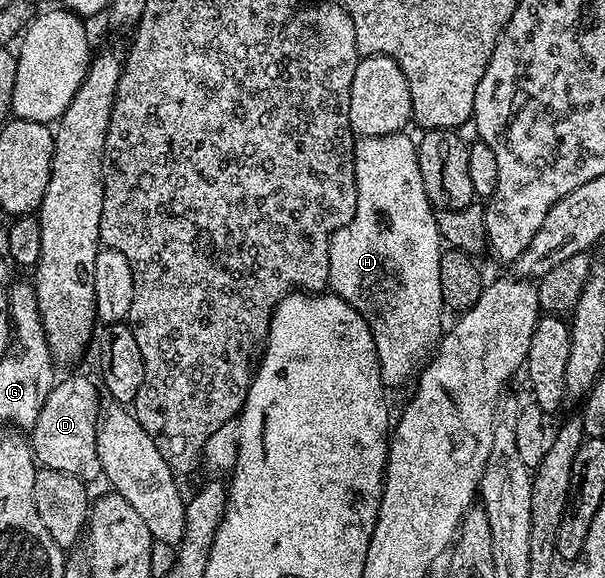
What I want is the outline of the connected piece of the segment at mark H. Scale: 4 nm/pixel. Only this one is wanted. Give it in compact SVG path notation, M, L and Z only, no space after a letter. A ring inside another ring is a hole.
M407 132L382 134L356 141L353 172L357 184L357 208L353 220L337 231L329 244L330 289L365 316L365 324L369 324L369 332L373 332L381 380L387 388L401 385L409 373L413 371L413 374L415 365L424 361L426 350L430 351L438 343L445 330L445 307L438 271L445 243L438 232L436 207L431 205L421 180L417 142L409 135Z

